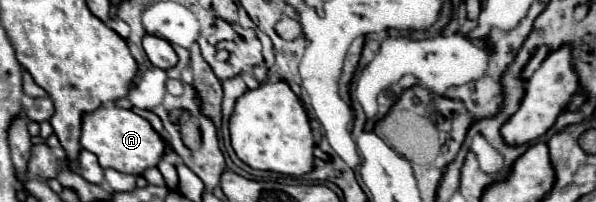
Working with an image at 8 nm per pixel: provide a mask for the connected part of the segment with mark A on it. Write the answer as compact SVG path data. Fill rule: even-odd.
M101 105L93 113L83 115L81 145L99 157L103 169L111 167L131 175L141 175L149 167L155 167L165 157L167 147L163 135L157 133L147 119L139 117L133 109L121 109L115 105Z

